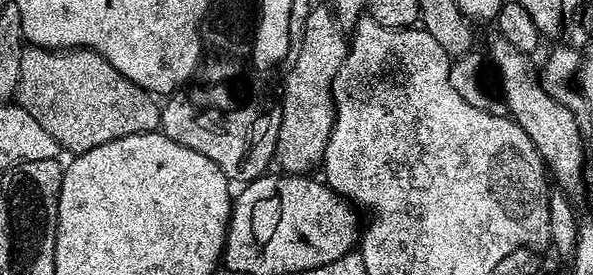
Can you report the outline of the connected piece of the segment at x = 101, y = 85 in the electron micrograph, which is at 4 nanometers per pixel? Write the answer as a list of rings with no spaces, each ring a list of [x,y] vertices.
[[[27,45],[20,56],[20,84],[17,105],[23,106],[41,126],[58,142],[63,151],[71,150],[77,156],[100,144],[120,140],[124,136],[155,133],[162,125],[162,111],[155,95],[132,84],[128,76],[116,72],[108,60],[95,50],[45,50],[43,46]]]

